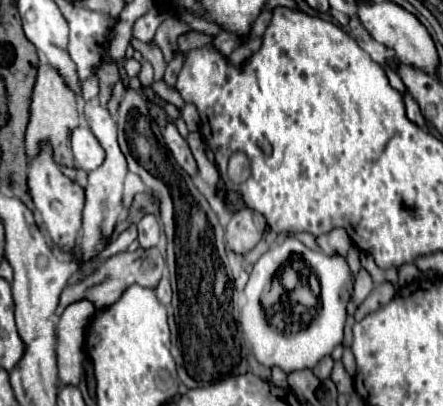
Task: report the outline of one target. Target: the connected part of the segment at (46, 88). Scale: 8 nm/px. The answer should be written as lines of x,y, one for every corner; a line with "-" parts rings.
42,64
38,68
38,76
36,76
36,86
34,86
34,94
32,94
32,108
30,108
30,124
28,124
28,130
26,130
28,160
38,156
40,142
48,142
52,146
52,158
56,160
56,164
76,168
74,156
72,156
72,150
70,150
70,134
78,126
80,126
80,114
76,110
74,92
64,84
62,76
56,70

